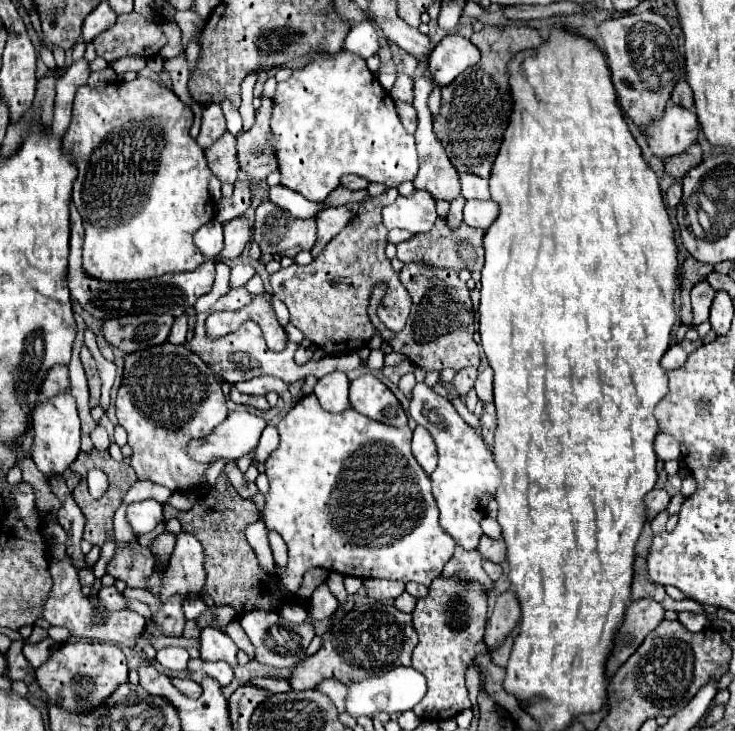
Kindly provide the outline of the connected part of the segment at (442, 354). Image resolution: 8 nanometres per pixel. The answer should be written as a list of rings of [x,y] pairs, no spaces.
[[[405,264],[401,270],[401,282],[407,292],[413,296],[411,316],[403,332],[391,332],[383,322],[377,326],[381,338],[391,344],[391,348],[403,356],[407,356],[413,364],[423,370],[445,370],[451,368],[455,372],[463,368],[479,368],[481,352],[473,340],[473,306],[469,298],[469,288],[465,282],[457,278],[455,272],[441,274],[439,270],[431,270],[423,264]]]

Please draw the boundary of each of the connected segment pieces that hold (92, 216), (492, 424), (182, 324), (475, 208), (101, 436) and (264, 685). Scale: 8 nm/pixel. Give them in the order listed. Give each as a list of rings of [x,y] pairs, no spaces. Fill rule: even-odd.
[[[137,76],[131,82],[109,84],[105,88],[81,86],[77,90],[77,96],[75,96],[75,102],[73,102],[73,120],[71,120],[71,126],[69,126],[67,134],[63,136],[63,146],[61,148],[63,148],[63,152],[71,154],[73,164],[77,166],[77,172],[79,172],[77,180],[73,184],[73,202],[75,202],[75,208],[79,210],[79,214],[83,218],[83,228],[85,228],[83,270],[85,270],[87,276],[91,276],[95,280],[103,280],[103,282],[133,282],[133,280],[157,278],[157,276],[163,276],[167,272],[191,272],[193,268],[197,268],[199,264],[205,262],[205,256],[201,254],[201,250],[193,242],[193,234],[203,224],[211,222],[213,216],[215,216],[215,204],[213,204],[211,194],[207,190],[209,178],[213,174],[209,172],[209,166],[207,166],[203,150],[189,136],[191,124],[193,124],[191,106],[183,104],[169,88],[165,88],[165,86],[161,86],[155,80],[145,78],[145,76]]]
[[[485,404],[483,408],[483,414],[481,414],[481,434],[483,434],[483,440],[487,444],[493,444],[493,434],[495,434],[495,428],[497,428],[497,416],[495,416],[495,406],[493,404]]]
[[[181,314],[169,334],[169,342],[173,344],[185,344],[185,336],[187,336],[187,314]]]
[[[467,200],[465,204],[465,224],[473,228],[487,230],[495,218],[499,216],[499,208],[493,200]]]
[[[95,426],[95,430],[91,432],[91,440],[93,440],[93,444],[95,444],[97,450],[109,450],[111,440],[109,440],[109,434],[105,432],[103,426]]]
[[[251,678],[249,684],[267,692],[289,692],[289,682],[283,678]]]

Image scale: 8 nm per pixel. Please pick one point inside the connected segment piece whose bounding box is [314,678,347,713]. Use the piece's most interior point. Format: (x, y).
(337, 692)

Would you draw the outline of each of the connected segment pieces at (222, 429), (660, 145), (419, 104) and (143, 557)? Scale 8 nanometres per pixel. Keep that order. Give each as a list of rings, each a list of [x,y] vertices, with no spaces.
[[[229,412],[229,416],[211,434],[191,440],[187,454],[201,462],[211,464],[215,460],[239,460],[259,444],[259,436],[265,428],[265,420],[247,412]]]
[[[669,106],[661,120],[649,126],[647,142],[655,156],[669,158],[681,154],[697,140],[699,122],[697,116],[681,106]]]
[[[421,76],[415,80],[415,100],[413,100],[413,106],[419,114],[419,126],[417,126],[417,132],[415,132],[415,144],[417,144],[417,152],[419,152],[419,172],[413,180],[415,188],[417,190],[427,190],[435,200],[455,200],[457,196],[461,196],[461,186],[459,186],[459,174],[457,170],[451,166],[449,158],[445,156],[445,150],[441,148],[441,142],[433,136],[433,130],[431,130],[431,122],[433,122],[433,116],[427,108],[427,96],[431,94],[433,90],[433,80]]]
[[[127,542],[117,546],[115,556],[107,564],[107,572],[117,580],[125,580],[131,588],[145,588],[147,578],[153,574],[155,558],[151,550],[143,548],[139,542]]]

